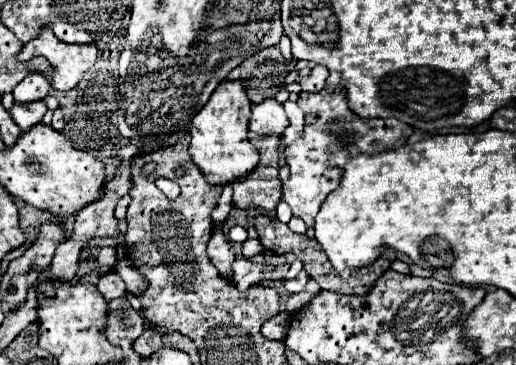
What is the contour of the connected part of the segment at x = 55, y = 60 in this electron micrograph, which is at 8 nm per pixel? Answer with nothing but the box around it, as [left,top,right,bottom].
[18,28,98,90]

